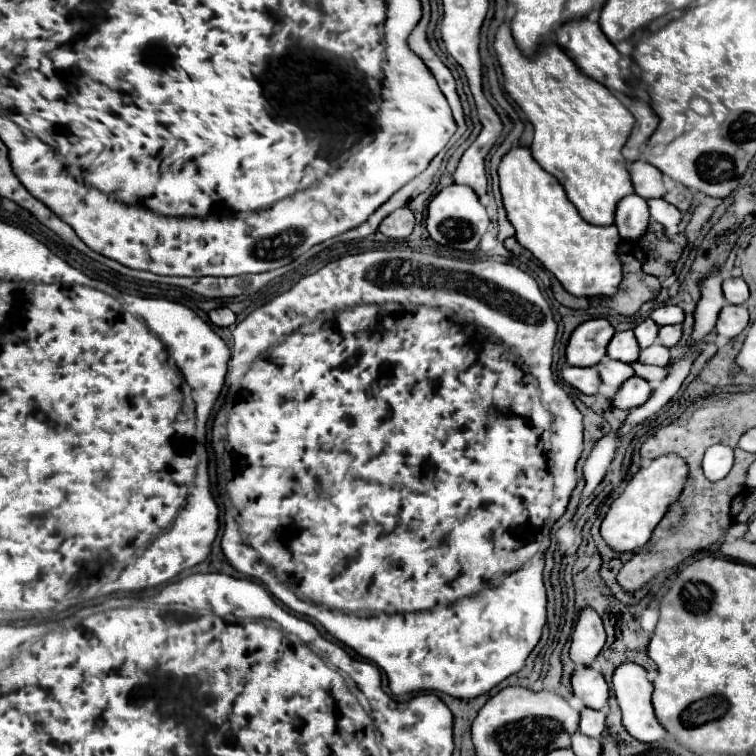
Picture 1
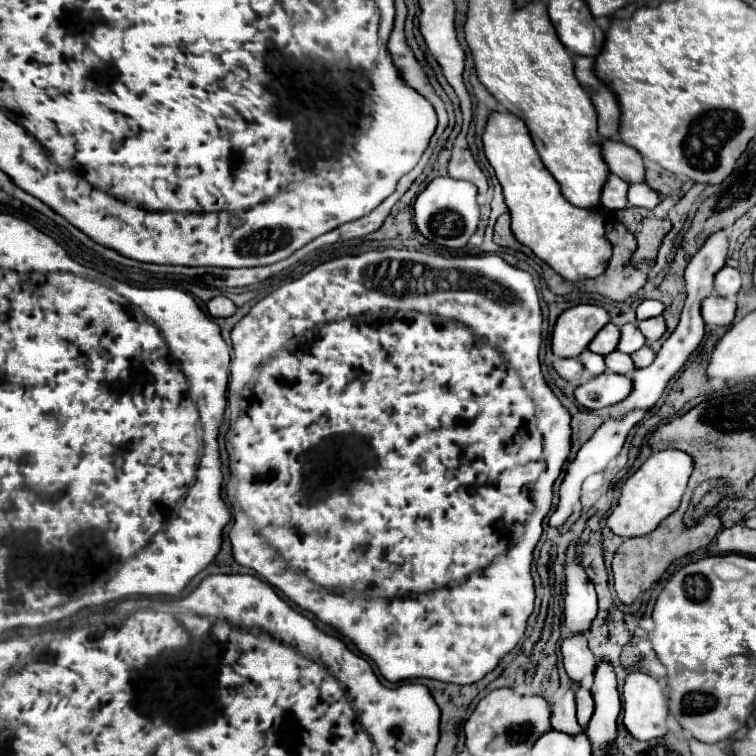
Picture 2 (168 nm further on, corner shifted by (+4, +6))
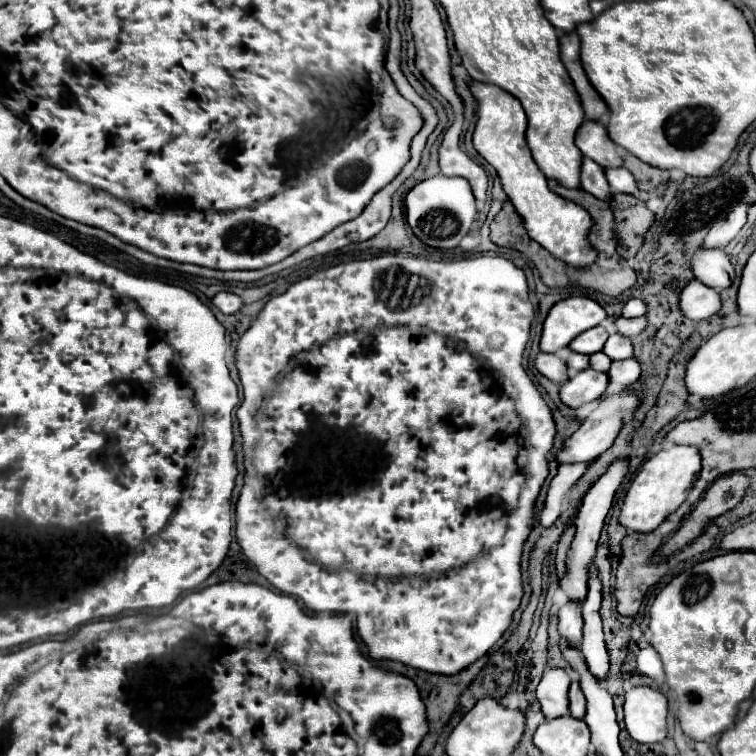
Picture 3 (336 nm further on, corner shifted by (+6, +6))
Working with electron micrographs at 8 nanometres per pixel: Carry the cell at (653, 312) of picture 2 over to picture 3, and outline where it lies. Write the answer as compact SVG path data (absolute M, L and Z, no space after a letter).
M629 299L625 305L623 305L623 311L621 315L623 317L641 317L645 313L645 303L641 299Z

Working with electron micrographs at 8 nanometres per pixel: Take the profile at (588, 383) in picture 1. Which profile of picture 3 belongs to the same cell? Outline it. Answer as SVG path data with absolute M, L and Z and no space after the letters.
M537 353L535 369L555 383L567 381L567 365L555 353Z

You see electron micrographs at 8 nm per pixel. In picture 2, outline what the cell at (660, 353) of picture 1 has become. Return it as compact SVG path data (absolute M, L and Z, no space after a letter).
M641 347L641 349L635 351L631 357L633 357L635 365L637 365L639 369L643 369L643 367L647 367L647 365L653 363L653 359L655 359L655 351L653 351L651 347Z

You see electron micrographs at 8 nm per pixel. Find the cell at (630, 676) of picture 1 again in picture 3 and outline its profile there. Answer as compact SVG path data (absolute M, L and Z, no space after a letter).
M631 687L625 695L625 725L637 743L659 743L667 735L667 699L651 687Z

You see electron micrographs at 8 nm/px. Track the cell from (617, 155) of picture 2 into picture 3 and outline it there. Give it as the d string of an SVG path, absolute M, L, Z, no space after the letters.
M583 121L577 135L575 135L575 145L579 151L599 163L603 169L607 167L621 167L623 161L615 151L615 143L609 139L607 129L603 127L601 121Z

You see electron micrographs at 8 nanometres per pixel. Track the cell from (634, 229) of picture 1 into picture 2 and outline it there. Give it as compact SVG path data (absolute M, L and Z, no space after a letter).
M609 175L607 185L603 187L603 207L611 209L611 211L619 211L627 207L627 185L623 179L619 179L617 175Z

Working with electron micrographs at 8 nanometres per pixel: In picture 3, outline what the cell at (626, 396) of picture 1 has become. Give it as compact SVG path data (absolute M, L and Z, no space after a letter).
M585 369L561 385L559 397L567 407L577 409L583 403L599 399L605 393L605 389L607 389L607 375L593 369Z

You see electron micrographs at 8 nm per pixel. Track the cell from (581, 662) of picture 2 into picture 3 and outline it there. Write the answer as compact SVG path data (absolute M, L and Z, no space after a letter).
M567 601L559 609L559 635L563 641L573 643L575 647L581 641L581 631L583 631L583 617L581 617L581 603L577 601Z

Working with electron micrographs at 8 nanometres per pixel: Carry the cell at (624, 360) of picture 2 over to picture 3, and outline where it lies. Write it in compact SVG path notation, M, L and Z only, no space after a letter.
M599 351L599 353L589 355L589 367L591 369L595 369L595 371L607 371L609 365L611 365L611 361L609 361L609 357L605 353Z

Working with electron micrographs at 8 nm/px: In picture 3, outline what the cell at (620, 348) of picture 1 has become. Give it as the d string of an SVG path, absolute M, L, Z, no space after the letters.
M597 325L597 327L591 327L589 331L583 331L581 335L577 335L577 339L573 339L573 343L569 343L569 349L575 351L575 353L591 355L595 351L601 351L607 337L609 335L607 335L605 327Z

